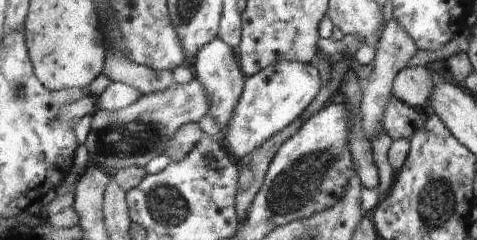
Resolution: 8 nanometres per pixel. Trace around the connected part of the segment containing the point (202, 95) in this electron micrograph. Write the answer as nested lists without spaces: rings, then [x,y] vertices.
[[[193,78],[186,84],[175,84],[163,93],[142,95],[123,110],[109,112],[97,109],[91,116],[90,132],[86,147],[90,164],[109,167],[116,171],[129,166],[145,166],[148,157],[163,154],[167,141],[182,125],[198,123],[207,114],[209,101],[205,87]]]

